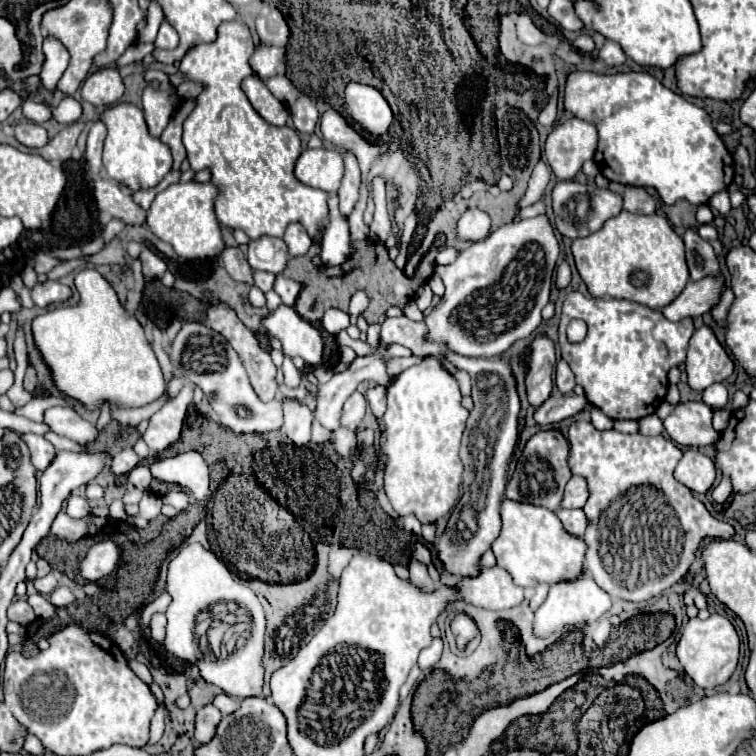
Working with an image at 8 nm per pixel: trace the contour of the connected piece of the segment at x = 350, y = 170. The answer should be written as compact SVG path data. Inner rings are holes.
M352 152L344 154L344 164L346 164L346 172L342 178L342 186L338 190L338 198L340 198L340 212L348 218L352 214L356 202L360 200L362 174L358 168L358 160L354 160Z

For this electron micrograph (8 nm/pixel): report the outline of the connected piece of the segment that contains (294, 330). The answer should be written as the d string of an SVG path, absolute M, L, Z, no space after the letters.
M280 306L276 312L262 320L270 336L276 336L284 344L284 352L294 358L300 356L308 366L318 366L322 362L322 336L320 332L290 306Z

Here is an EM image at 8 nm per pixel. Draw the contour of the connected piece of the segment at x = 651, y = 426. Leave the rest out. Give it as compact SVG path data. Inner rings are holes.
M650 414L650 416L644 416L642 420L638 420L638 426L640 426L640 434L644 436L660 436L664 432L662 428L662 420L656 416L656 414Z

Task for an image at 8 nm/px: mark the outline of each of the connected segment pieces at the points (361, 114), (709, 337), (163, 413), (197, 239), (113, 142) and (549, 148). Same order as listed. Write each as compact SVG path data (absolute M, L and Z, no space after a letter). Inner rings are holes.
M348 82L344 90L344 106L354 124L376 137L384 136L394 120L386 98L380 90L368 84Z
M710 326L694 330L690 338L686 372L690 388L702 392L710 384L724 382L734 372L734 362L726 348L718 342Z
M184 388L174 400L166 402L150 418L150 426L142 436L150 450L162 452L164 448L168 448L170 444L174 444L180 438L180 430L182 430L182 424L186 418L186 408L190 404L190 398L192 398L192 392L188 388Z
M186 182L172 184L166 190L158 192L150 210L148 210L148 228L166 244L170 244L178 256L186 260L202 260L216 258L224 248L224 236L220 230L220 222L214 212L214 200L218 196L218 186L212 182Z
M118 104L106 110L100 118L108 128L108 136L104 142L104 168L108 172L108 178L126 186L132 192L154 188L164 178L164 174L170 172L172 164L166 162L172 154L168 144L164 144L160 138L154 138L148 132L144 112L132 104ZM160 156L168 156L168 158L160 158Z
M580 118L558 124L546 140L546 158L552 172L560 180L572 180L584 160L594 156L596 144L598 132L594 124Z

